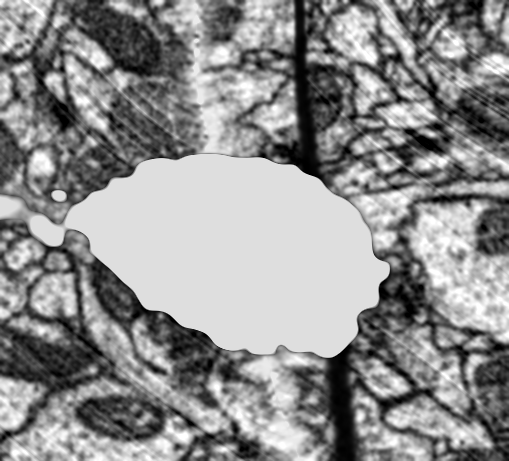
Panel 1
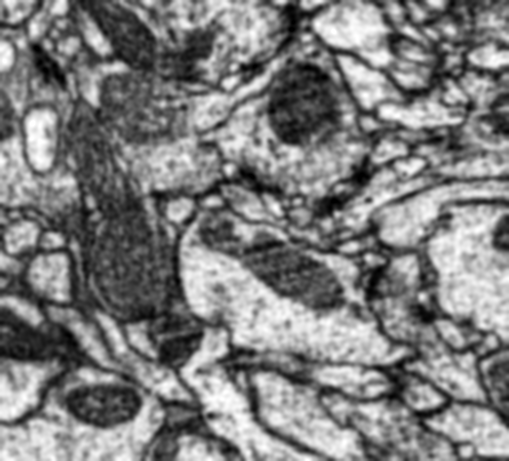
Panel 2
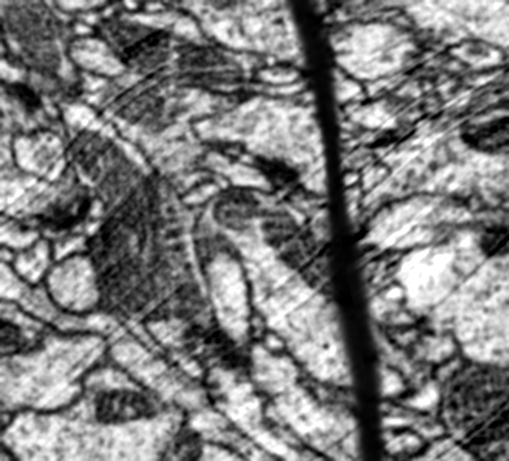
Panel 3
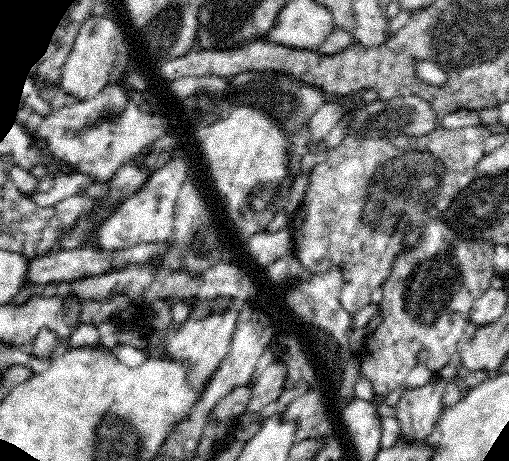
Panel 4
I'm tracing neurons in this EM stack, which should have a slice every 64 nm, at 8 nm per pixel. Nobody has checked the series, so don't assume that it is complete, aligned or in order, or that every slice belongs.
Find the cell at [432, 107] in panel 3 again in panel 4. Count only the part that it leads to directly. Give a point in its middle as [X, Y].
[301, 454]

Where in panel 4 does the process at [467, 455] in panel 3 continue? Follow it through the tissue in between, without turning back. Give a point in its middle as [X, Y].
[1, 277]

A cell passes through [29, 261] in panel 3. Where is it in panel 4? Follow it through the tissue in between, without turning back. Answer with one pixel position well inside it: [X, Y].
[369, 29]

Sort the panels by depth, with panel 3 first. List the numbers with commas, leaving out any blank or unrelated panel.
3, 2, 1, 4

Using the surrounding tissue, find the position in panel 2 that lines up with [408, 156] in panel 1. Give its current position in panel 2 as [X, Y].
[439, 158]

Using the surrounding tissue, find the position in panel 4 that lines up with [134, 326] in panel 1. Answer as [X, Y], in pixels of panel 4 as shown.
[214, 82]

